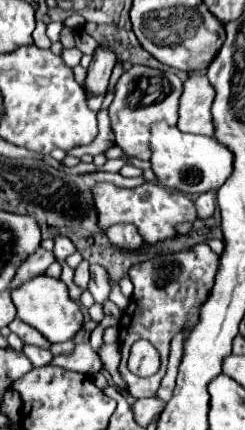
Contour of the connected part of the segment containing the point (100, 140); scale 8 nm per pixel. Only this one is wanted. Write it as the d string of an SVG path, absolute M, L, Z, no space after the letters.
M99 111L97 119L99 132L96 139L90 145L75 147L74 149L69 150L67 152L69 156L75 156L78 158L85 154L95 156L105 152L115 144L115 137L111 129L108 111Z

